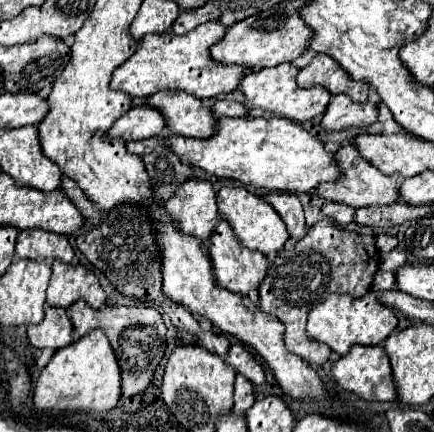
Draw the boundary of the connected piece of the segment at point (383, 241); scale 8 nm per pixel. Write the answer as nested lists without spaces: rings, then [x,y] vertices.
[[[379,234],[376,236],[376,249],[379,254],[388,253],[397,247],[399,241],[396,236]]]

